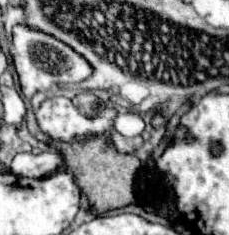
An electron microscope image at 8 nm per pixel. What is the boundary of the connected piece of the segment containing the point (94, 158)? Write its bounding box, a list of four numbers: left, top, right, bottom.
[27,105,141,215]

